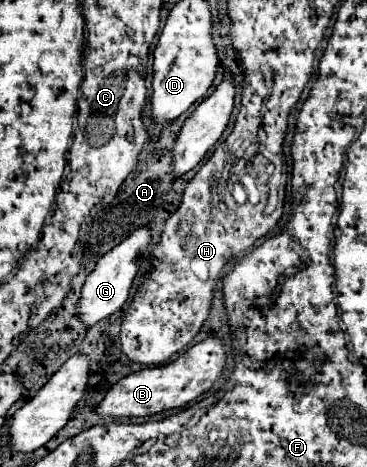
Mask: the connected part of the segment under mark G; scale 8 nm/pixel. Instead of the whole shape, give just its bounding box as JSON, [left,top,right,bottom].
[75,228,151,328]

